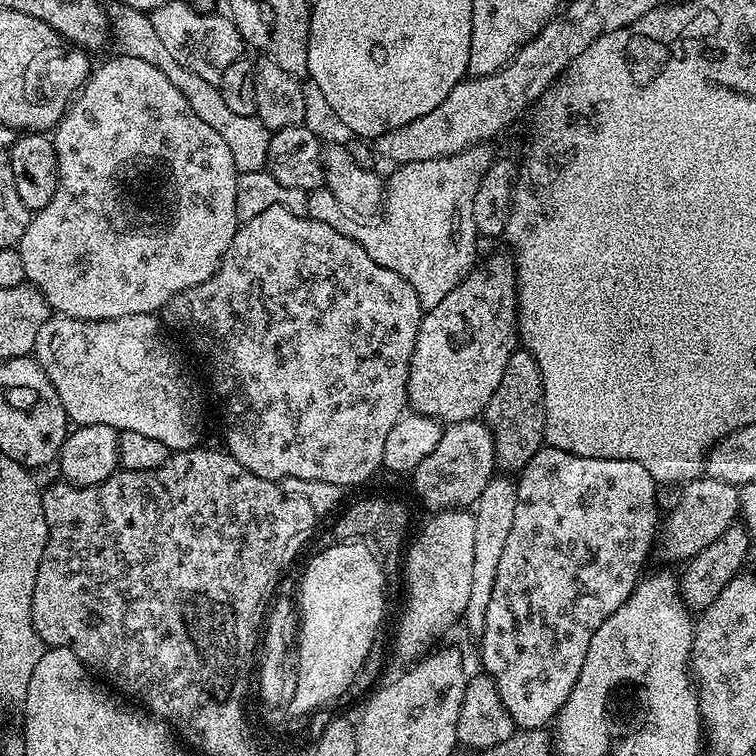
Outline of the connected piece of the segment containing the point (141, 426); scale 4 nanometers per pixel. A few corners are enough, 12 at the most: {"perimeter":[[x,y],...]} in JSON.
{"perimeter":[[151,312],[56,314],[34,359],[73,425],[201,443]]}

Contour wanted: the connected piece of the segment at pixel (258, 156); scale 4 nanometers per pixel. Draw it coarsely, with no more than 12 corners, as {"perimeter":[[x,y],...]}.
{"perimeter":[[111,5],[115,51],[158,66],[225,140],[237,173],[266,168],[272,132],[186,70],[148,12]]}

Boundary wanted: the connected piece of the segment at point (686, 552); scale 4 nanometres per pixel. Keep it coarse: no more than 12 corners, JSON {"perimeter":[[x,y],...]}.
{"perimeter":[[701,474],[663,521],[658,552],[687,562],[737,523],[740,488]]}

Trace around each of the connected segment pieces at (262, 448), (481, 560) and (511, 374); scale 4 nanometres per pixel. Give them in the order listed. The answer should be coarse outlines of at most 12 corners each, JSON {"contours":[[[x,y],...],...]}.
{"contours":[[[282,205],[163,323],[250,474],[381,471],[421,315]],[[493,475],[474,505],[473,577],[462,622],[484,632],[517,483]],[[510,354],[482,419],[505,473],[545,447],[542,370]]]}

